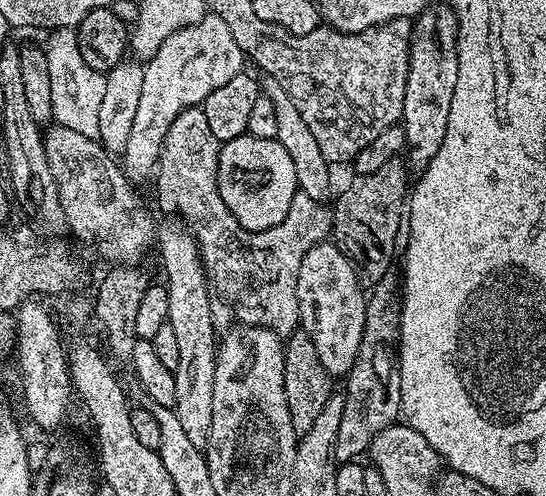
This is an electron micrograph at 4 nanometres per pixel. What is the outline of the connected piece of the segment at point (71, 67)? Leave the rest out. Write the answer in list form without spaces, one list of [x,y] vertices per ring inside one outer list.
[[[65,28],[53,30],[47,35],[48,42],[44,46],[46,64],[50,64],[50,104],[52,117],[66,128],[74,128],[74,132],[82,132],[82,136],[99,139],[98,111],[101,109],[102,96],[106,92],[106,77],[99,74],[82,56],[78,48],[75,29]]]

